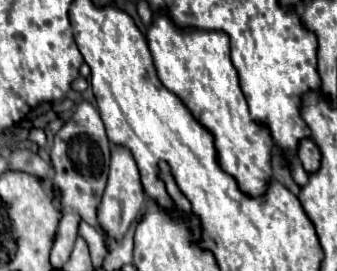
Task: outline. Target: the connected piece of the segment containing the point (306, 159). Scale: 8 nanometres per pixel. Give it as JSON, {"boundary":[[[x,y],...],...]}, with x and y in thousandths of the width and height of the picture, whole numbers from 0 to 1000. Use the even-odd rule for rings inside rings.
{"boundary":[[[920,509],[890,517],[884,583],[890,583],[890,598],[896,598],[908,635],[938,635],[944,613],[950,613],[950,554],[944,554],[944,539]]]}

